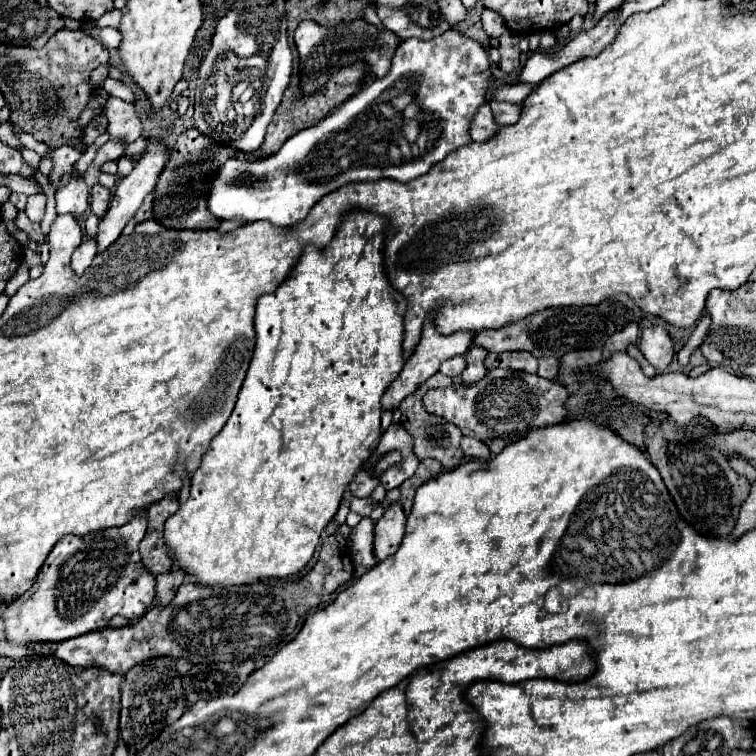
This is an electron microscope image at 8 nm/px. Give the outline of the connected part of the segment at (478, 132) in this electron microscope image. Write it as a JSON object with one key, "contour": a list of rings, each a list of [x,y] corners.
{"contour":[[[484,104],[474,116],[470,136],[474,142],[488,142],[488,140],[492,140],[492,136],[496,136],[496,132],[500,132],[500,126],[496,124],[496,120],[492,116],[490,104]]]}

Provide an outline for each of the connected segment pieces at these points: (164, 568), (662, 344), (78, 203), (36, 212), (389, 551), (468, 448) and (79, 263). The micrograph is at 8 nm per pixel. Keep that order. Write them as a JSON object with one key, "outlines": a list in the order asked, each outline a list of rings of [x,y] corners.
{"outlines":[[[[174,494],[174,496],[164,496],[162,500],[154,502],[148,510],[148,532],[146,532],[144,540],[140,542],[140,554],[142,554],[144,566],[154,576],[170,572],[172,558],[168,552],[168,546],[164,544],[164,510],[166,510],[166,518],[168,518],[178,508],[180,508],[178,496]]],[[[650,326],[644,328],[642,332],[642,340],[638,346],[644,354],[644,358],[658,370],[664,372],[668,368],[668,364],[672,362],[676,350],[674,350],[674,342],[670,338],[670,334],[666,332],[666,328],[662,326]]],[[[72,176],[64,188],[56,190],[58,214],[84,214],[86,208],[88,208],[88,186],[84,178]]],[[[34,194],[28,198],[28,206],[26,206],[26,214],[32,222],[40,224],[42,218],[44,218],[44,208],[46,208],[46,198],[42,194]]],[[[392,504],[386,508],[384,516],[374,526],[374,556],[376,560],[384,560],[396,552],[400,540],[404,536],[406,514],[400,504]]],[[[468,436],[462,438],[462,450],[464,450],[466,458],[472,458],[472,460],[488,460],[492,456],[484,442],[480,442],[476,438],[468,438]]],[[[94,239],[83,241],[72,255],[71,268],[78,276],[84,274],[96,255],[97,245]]]]}

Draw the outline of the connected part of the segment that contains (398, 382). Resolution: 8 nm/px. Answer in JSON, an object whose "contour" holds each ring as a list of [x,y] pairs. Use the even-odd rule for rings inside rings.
{"contour":[[[434,314],[428,316],[428,320],[424,322],[424,328],[422,328],[422,338],[416,346],[416,350],[412,352],[412,356],[408,356],[406,364],[404,364],[404,370],[400,372],[400,376],[390,384],[390,388],[386,390],[386,394],[382,396],[382,408],[388,410],[388,408],[398,408],[398,404],[408,396],[412,394],[424,380],[428,380],[430,376],[434,376],[440,368],[442,362],[454,358],[454,356],[462,356],[468,352],[468,348],[472,346],[472,336],[476,336],[474,332],[454,332],[450,336],[442,336],[436,326],[434,326]]]}

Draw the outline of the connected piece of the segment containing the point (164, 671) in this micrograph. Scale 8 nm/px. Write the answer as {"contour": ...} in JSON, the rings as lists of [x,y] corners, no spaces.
{"contour":[[[162,656],[158,660],[144,660],[124,674],[122,710],[120,710],[120,738],[128,750],[142,752],[168,724],[178,720],[184,712],[186,696],[182,688],[182,674],[176,672],[176,660]]]}

